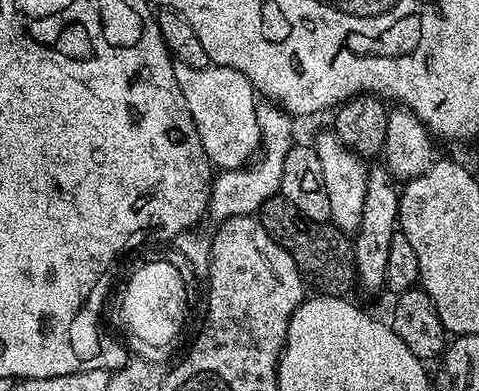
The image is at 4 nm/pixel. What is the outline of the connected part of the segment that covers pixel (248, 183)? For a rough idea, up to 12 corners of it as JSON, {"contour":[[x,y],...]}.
{"contour":[[257,107],[260,150],[212,181],[209,217],[259,213],[277,195],[293,117]]}

